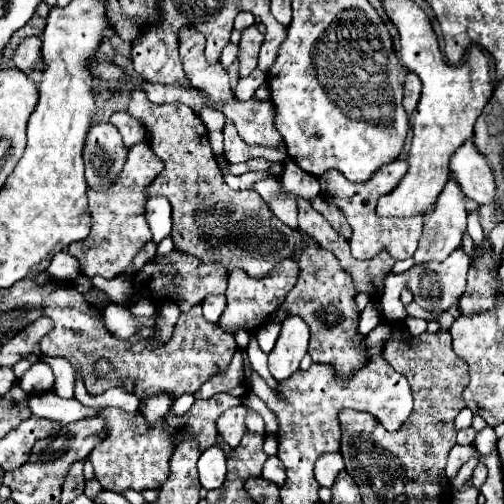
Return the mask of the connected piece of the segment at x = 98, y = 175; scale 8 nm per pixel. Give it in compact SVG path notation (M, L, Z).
M93 124L85 142L85 178L91 190L109 190L115 178L121 174L127 148L115 126Z

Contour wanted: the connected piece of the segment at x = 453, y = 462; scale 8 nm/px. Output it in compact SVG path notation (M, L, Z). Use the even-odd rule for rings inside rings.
M455 444L453 448L450 450L448 459L447 459L447 470L445 470L445 474L447 474L447 482L449 482L449 486L451 486L451 490L453 490L453 478L457 476L457 470L471 458L475 454L475 450L470 445L462 446L459 444Z

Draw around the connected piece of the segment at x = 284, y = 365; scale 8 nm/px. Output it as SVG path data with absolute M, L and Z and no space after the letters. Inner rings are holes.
M287 316L285 322L281 324L277 344L269 354L271 376L275 380L285 380L295 370L299 370L299 362L307 354L307 346L309 346L309 326L297 316Z

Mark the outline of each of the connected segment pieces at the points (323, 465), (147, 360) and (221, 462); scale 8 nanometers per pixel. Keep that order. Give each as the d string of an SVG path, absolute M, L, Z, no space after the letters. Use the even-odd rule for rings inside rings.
M337 452L337 454L323 454L319 460L317 460L317 466L315 466L315 478L321 486L325 488L331 488L333 486L333 480L335 476L345 468L343 464L343 456Z
M61 286L53 294L49 294L43 300L43 310L49 318L53 318L55 328L41 340L41 352L51 358L65 358L71 362L75 372L83 376L85 388L91 396L101 394L113 386L123 386L131 394L135 394L139 400L157 396L157 394L171 394L175 398L183 394L195 394L201 384L205 384L213 374L221 374L221 370L227 370L237 344L233 340L233 334L223 332L217 324L211 324L203 318L201 306L191 308L189 312L181 314L177 324L173 326L173 334L169 342L157 344L157 334L161 330L163 318L155 314L155 332L153 336L141 338L133 344L129 340L115 338L107 328L103 314L95 308L85 304L83 295L75 287ZM99 358L109 358L111 362L121 362L121 368L117 368L111 376L115 378L97 378L93 372L93 362Z
M209 446L209 450L205 450L199 458L199 480L201 486L211 490L211 488L219 488L225 480L225 452L219 446Z

